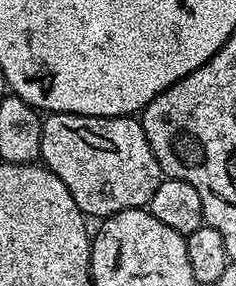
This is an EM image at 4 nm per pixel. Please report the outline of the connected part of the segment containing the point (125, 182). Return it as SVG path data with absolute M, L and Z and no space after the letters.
M46 115L41 122L40 159L71 190L75 206L89 218L145 208L163 179L140 119L133 116Z

